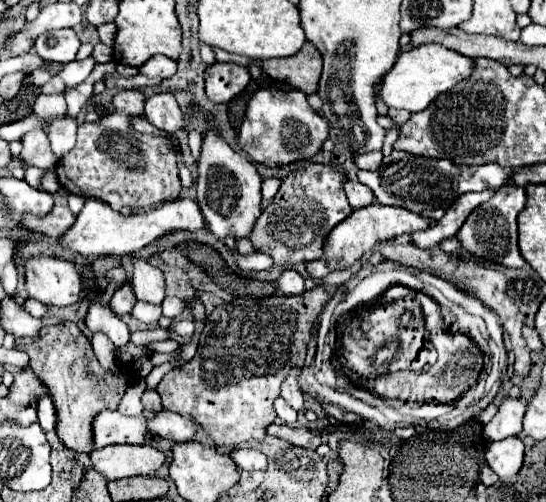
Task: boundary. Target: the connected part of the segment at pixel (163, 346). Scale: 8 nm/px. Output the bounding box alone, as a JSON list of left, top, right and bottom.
[146,339,180,353]

